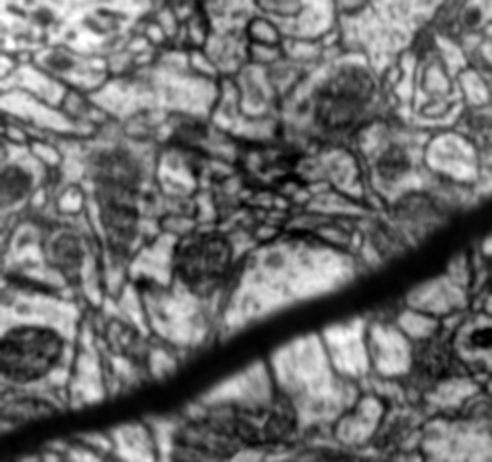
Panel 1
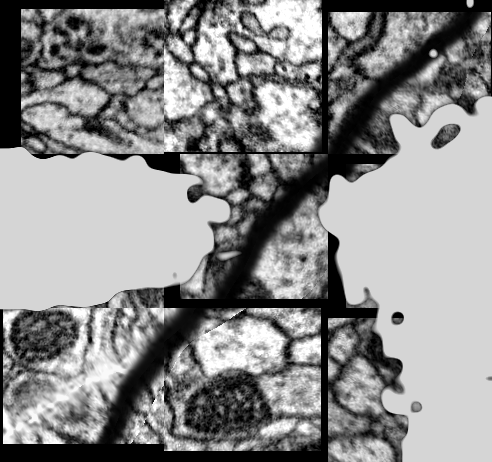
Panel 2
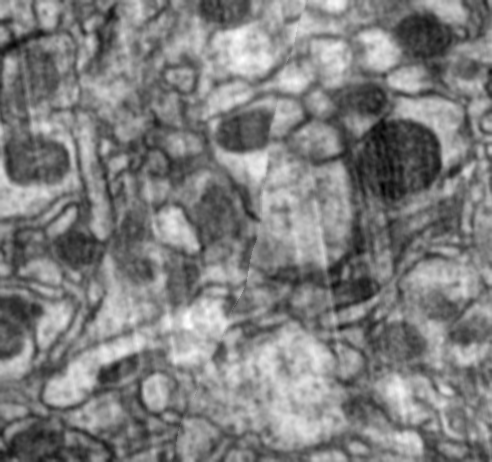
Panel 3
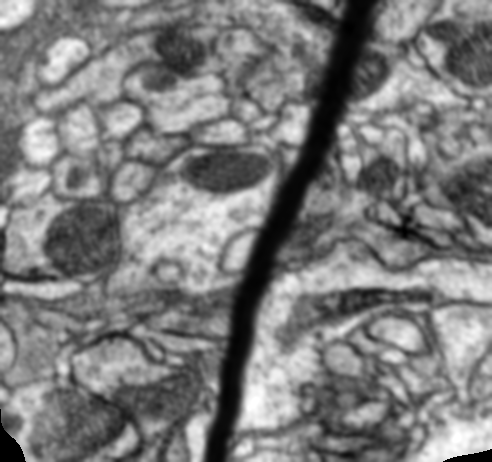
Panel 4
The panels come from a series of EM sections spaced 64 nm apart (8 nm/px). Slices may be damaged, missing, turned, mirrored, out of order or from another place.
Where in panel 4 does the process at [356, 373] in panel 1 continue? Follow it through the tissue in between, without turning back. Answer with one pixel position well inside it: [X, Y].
[78, 130]

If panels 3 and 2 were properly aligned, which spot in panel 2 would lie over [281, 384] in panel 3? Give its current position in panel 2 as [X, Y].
[280, 143]

